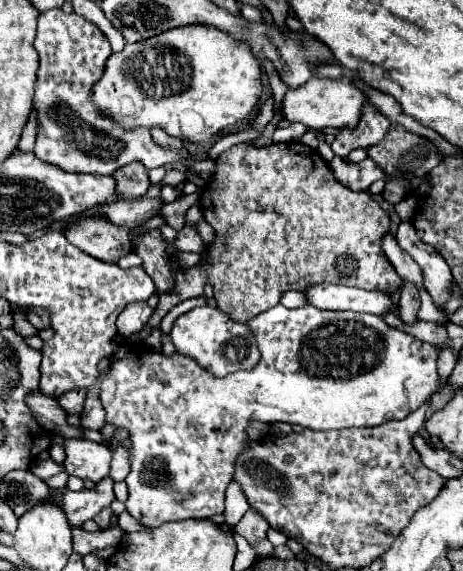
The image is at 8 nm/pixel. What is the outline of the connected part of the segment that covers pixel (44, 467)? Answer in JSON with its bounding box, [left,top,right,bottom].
[30,459,66,479]

